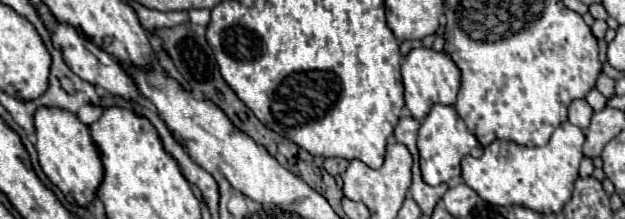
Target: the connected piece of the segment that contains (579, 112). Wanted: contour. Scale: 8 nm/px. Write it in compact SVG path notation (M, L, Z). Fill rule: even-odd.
M574 100L574 102L568 106L568 120L570 120L574 126L582 128L582 130L588 128L592 114L594 114L594 110L590 108L590 104L588 104L586 100Z

